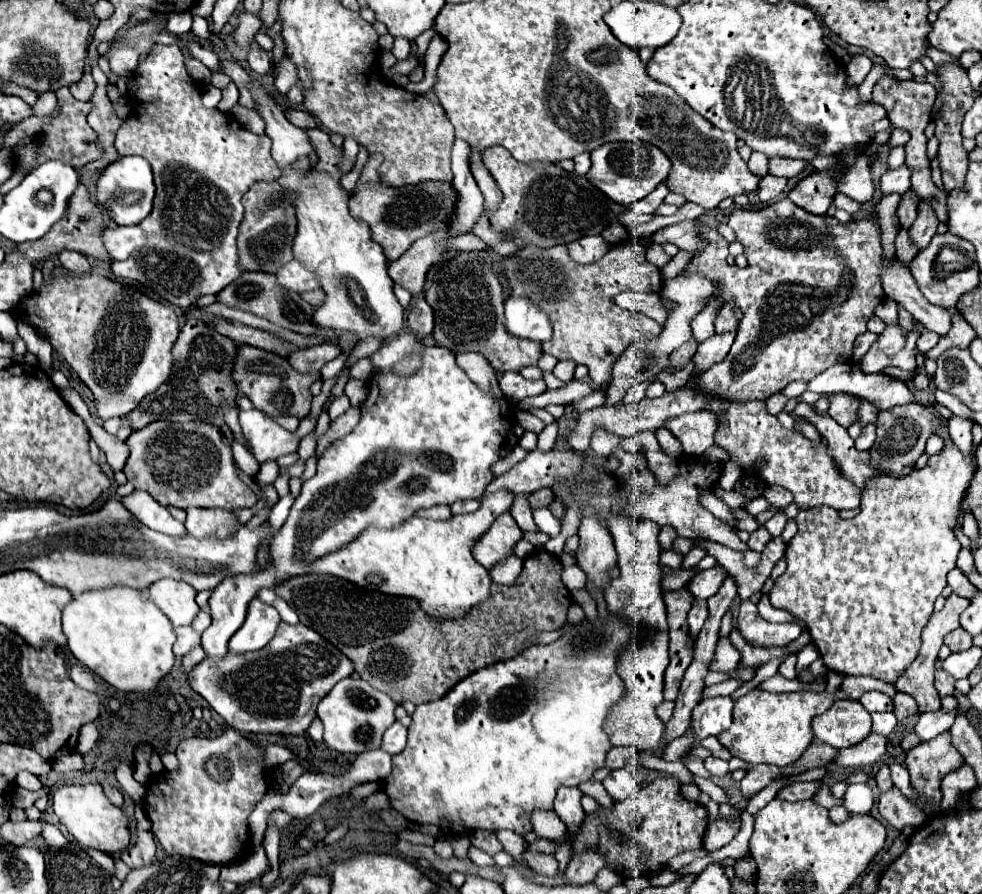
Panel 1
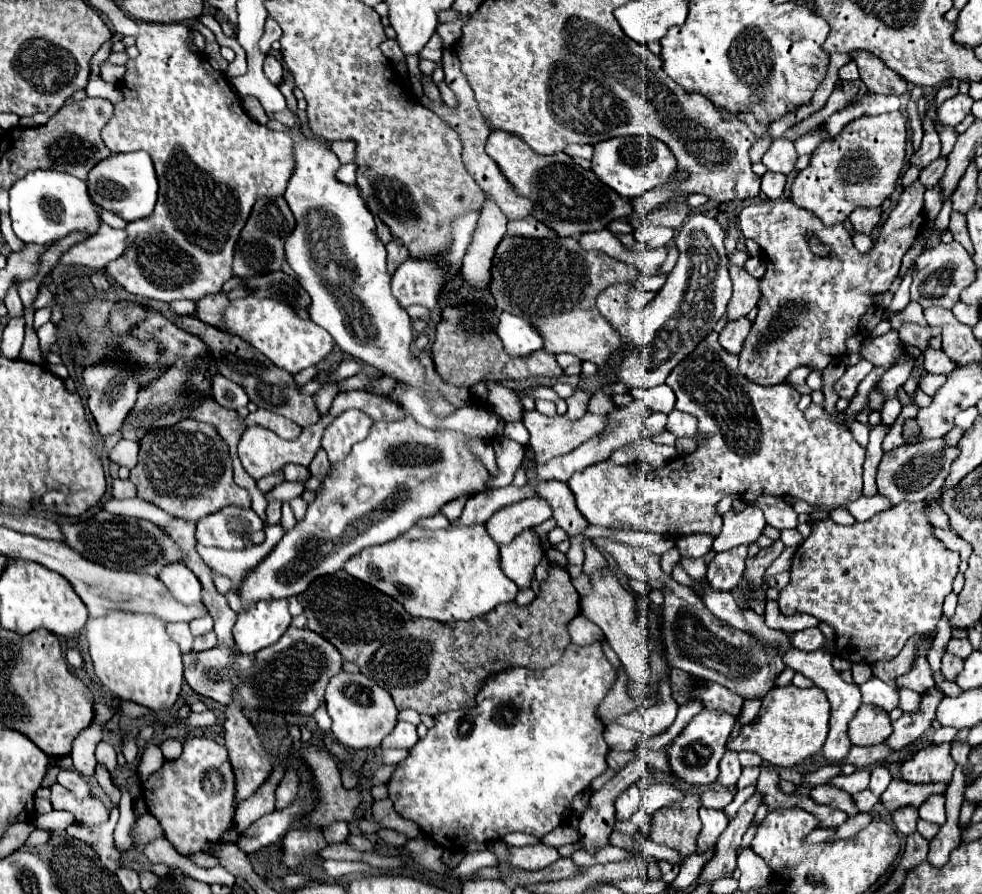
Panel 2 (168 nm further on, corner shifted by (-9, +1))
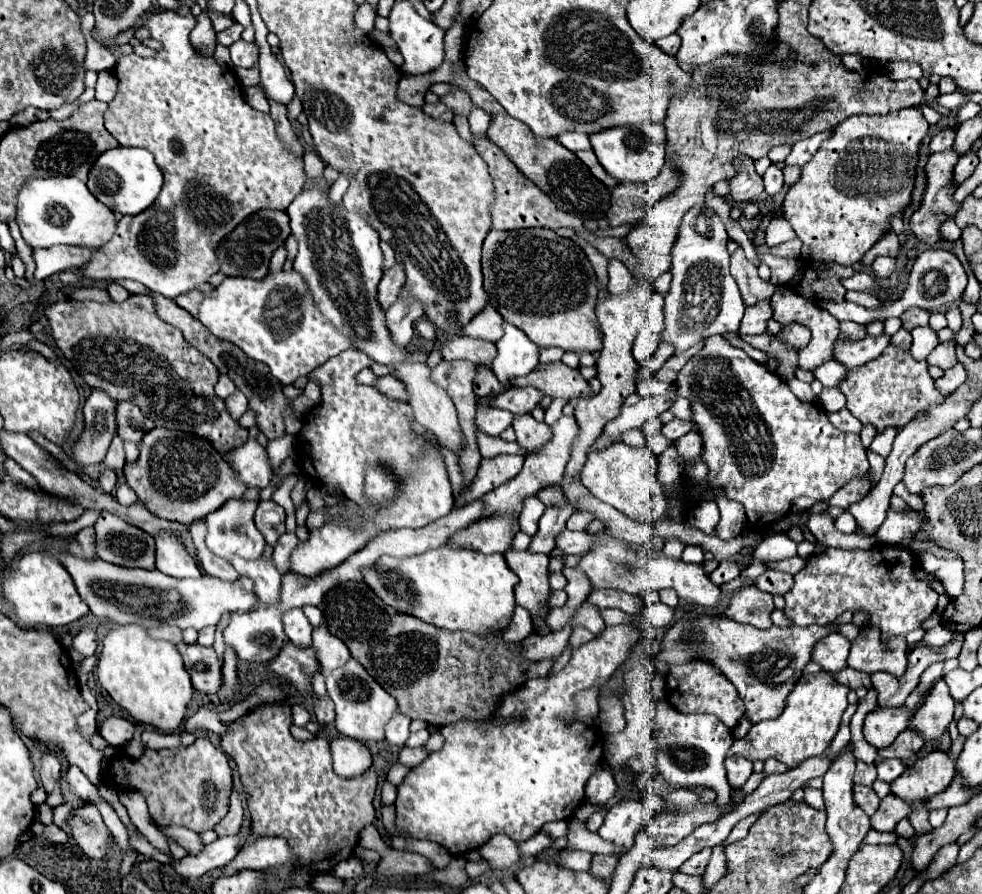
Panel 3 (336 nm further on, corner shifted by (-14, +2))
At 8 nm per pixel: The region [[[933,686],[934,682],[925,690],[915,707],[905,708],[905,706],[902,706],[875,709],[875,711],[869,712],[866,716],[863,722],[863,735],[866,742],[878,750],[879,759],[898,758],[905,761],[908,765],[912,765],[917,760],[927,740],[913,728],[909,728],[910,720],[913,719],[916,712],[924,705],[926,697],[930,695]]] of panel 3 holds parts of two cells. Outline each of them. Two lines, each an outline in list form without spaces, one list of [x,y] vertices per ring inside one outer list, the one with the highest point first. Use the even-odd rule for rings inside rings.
[[[934,682],[925,690],[915,707],[881,708],[869,712],[863,722],[863,735],[866,742],[877,750],[887,748],[890,744],[893,744],[901,732],[909,729],[910,720],[924,705],[933,686]]]
[[[913,728],[906,729],[887,748],[878,750],[879,759],[898,758],[912,765],[918,758],[927,740]]]

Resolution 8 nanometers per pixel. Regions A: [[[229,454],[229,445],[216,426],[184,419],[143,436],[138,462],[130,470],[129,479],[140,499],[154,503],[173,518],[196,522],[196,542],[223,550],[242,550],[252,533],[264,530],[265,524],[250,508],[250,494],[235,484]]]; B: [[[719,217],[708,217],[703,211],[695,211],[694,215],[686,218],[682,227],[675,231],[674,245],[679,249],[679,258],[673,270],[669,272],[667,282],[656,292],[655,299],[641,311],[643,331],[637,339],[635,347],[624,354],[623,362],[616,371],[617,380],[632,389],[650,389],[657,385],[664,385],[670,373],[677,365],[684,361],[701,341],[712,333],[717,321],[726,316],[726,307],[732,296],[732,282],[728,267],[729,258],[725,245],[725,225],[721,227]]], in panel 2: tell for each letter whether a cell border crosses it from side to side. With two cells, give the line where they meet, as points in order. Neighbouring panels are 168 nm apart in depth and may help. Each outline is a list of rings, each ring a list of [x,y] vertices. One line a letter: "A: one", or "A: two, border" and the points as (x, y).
A: two, border (249, 508), (228, 505), (202, 516), (196, 522)
B: one

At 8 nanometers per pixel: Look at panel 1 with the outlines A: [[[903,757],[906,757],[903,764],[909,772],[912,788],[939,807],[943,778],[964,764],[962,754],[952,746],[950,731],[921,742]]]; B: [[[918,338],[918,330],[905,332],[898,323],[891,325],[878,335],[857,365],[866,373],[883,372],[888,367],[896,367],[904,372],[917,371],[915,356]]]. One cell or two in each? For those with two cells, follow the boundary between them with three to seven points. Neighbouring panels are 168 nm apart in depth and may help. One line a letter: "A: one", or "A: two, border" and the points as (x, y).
A: one
B: one

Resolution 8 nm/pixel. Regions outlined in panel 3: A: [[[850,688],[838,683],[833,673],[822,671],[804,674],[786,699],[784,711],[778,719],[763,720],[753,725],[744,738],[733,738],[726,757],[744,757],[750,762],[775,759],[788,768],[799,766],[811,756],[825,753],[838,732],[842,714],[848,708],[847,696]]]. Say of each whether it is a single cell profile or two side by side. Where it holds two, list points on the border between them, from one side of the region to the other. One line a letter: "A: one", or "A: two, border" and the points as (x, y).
A: one

